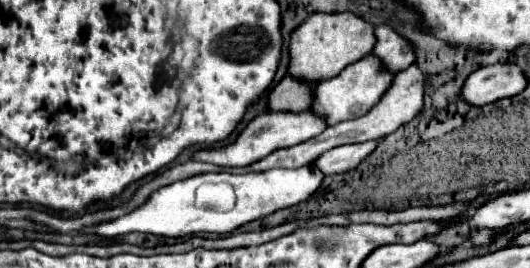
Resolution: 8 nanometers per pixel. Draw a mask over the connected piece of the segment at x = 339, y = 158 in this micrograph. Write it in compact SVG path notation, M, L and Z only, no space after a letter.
M377 141L369 143L355 143L355 145L345 145L345 147L335 147L333 151L325 151L319 159L313 161L313 167L319 167L323 175L335 175L335 173L345 173L349 169L355 169L359 161L369 155L375 149Z

